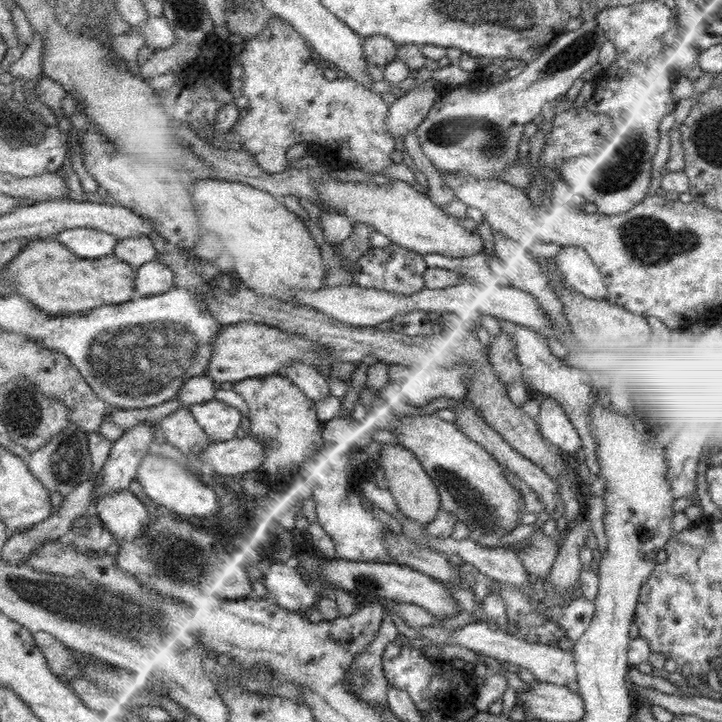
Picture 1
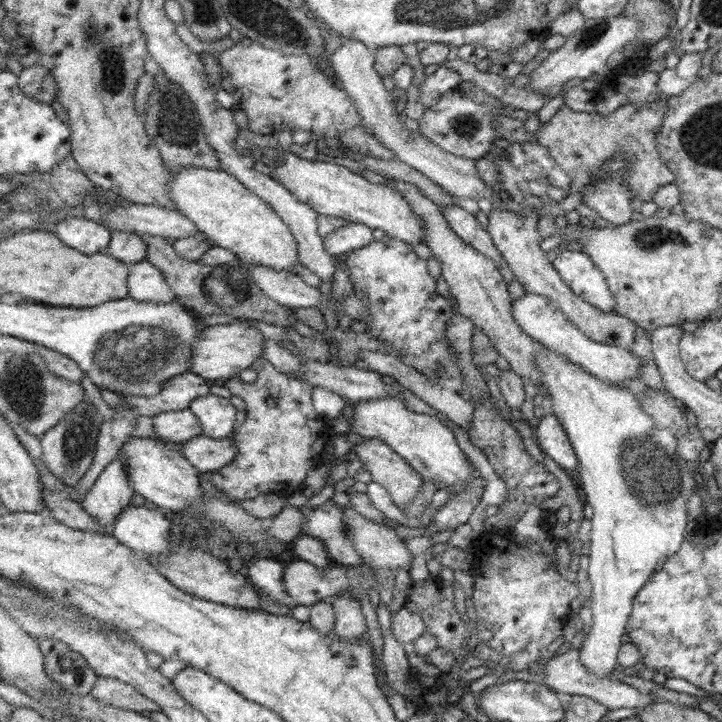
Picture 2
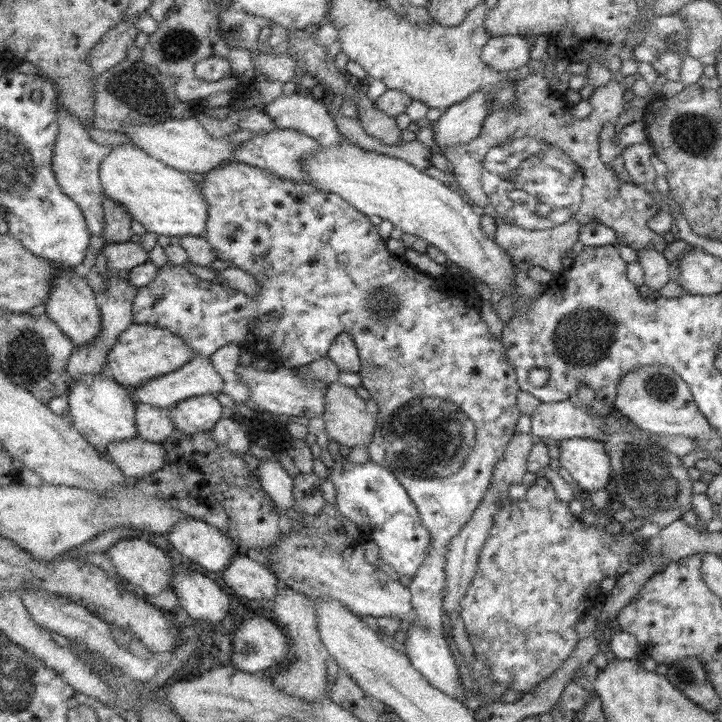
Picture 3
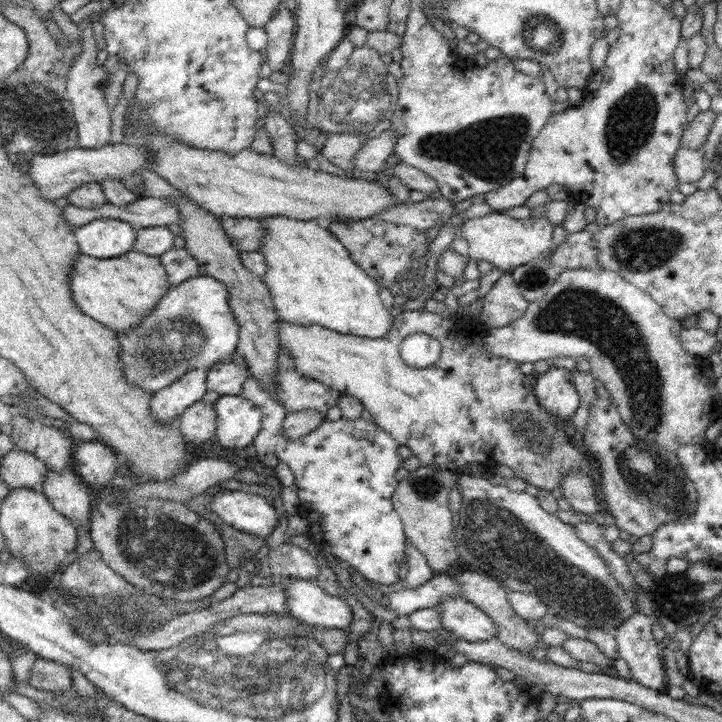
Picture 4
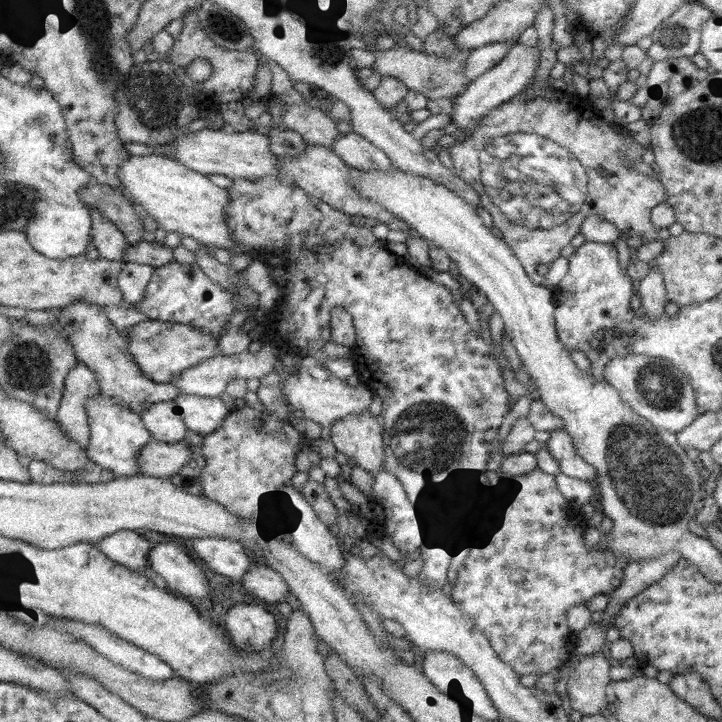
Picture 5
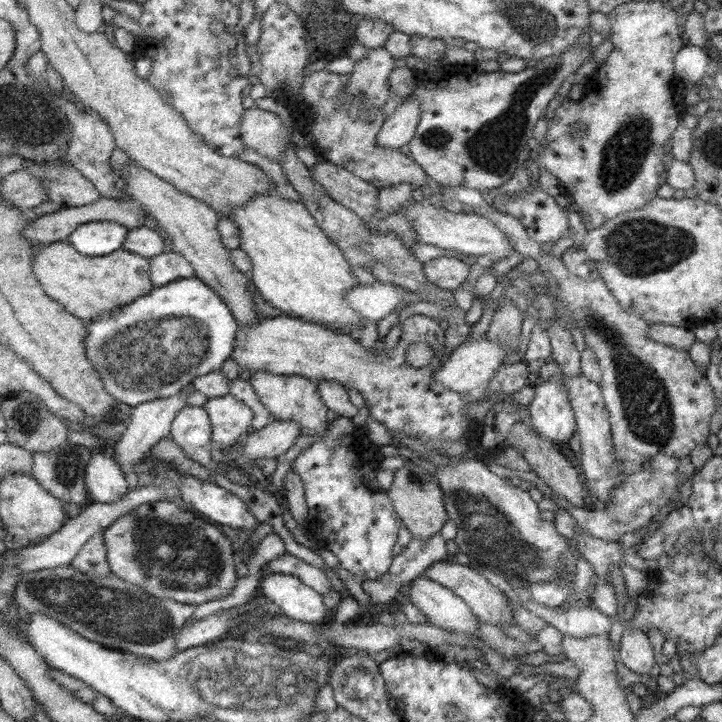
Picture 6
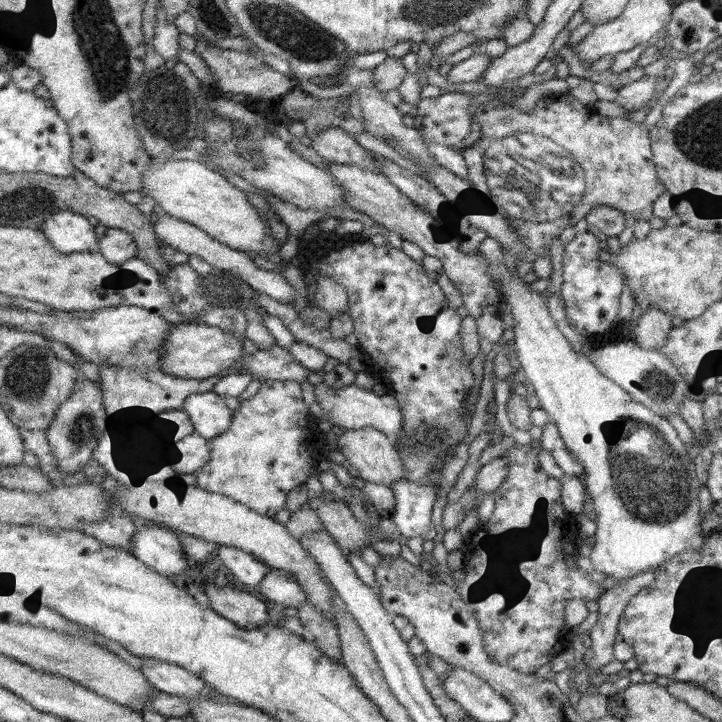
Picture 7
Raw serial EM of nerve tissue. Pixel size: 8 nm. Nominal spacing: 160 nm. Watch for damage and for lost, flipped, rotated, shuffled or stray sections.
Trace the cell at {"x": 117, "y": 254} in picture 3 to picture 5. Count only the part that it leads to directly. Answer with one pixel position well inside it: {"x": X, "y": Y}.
{"x": 158, "y": 255}

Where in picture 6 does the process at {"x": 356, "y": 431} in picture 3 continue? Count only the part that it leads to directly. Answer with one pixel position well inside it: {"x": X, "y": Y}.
{"x": 415, "y": 494}

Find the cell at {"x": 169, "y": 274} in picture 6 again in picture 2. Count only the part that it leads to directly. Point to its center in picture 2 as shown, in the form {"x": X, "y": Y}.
{"x": 147, "y": 284}

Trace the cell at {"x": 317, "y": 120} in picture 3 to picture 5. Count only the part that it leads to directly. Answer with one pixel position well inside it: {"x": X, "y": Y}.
{"x": 360, "y": 153}

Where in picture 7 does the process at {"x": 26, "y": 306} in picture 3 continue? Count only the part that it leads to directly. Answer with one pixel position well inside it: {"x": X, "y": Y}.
{"x": 21, "y": 262}

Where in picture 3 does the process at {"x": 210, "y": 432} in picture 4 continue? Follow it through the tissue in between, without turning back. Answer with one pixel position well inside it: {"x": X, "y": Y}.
{"x": 155, "y": 425}

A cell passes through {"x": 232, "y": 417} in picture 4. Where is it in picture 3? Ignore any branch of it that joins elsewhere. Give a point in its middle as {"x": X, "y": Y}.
{"x": 199, "y": 414}

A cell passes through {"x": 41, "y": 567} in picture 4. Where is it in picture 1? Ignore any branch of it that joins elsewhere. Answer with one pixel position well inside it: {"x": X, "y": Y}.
{"x": 22, "y": 501}

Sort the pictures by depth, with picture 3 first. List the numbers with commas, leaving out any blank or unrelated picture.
3, 5, 7, 2, 1, 6, 4

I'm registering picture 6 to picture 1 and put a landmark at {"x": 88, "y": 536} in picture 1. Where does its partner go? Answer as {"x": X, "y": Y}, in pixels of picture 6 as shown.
{"x": 91, "y": 532}

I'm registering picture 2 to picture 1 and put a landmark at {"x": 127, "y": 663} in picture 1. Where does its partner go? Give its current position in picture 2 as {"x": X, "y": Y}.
{"x": 130, "y": 659}

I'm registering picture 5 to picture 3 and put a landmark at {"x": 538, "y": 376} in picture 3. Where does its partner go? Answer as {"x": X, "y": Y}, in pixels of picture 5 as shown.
{"x": 538, "y": 376}

